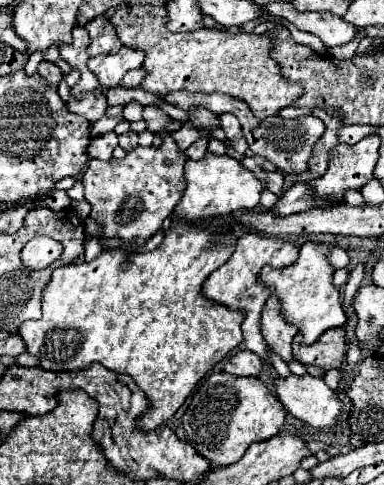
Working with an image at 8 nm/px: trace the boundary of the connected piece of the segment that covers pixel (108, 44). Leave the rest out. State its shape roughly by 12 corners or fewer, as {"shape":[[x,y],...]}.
{"shape":[[108,19],[86,23],[88,55],[116,53],[122,43]]}

